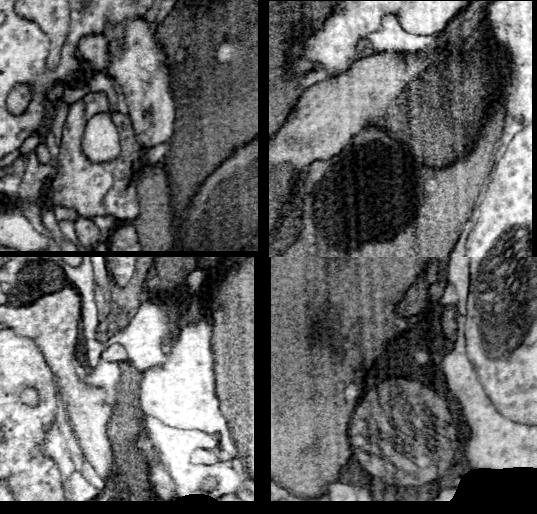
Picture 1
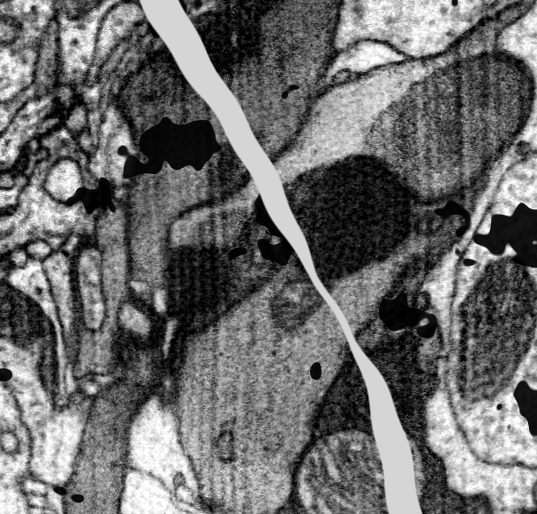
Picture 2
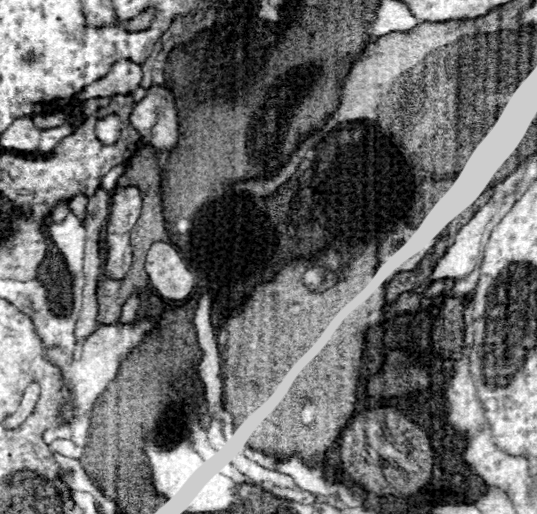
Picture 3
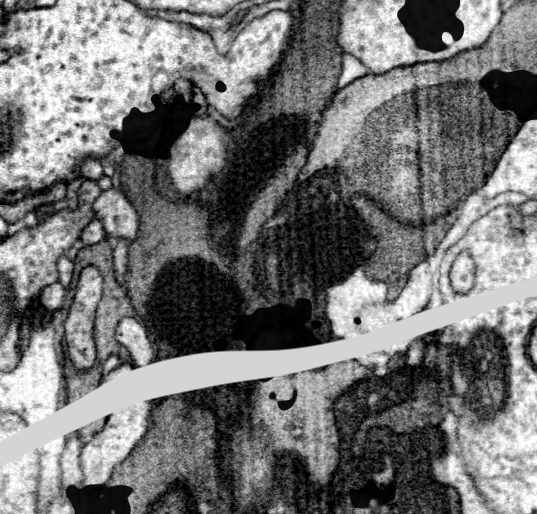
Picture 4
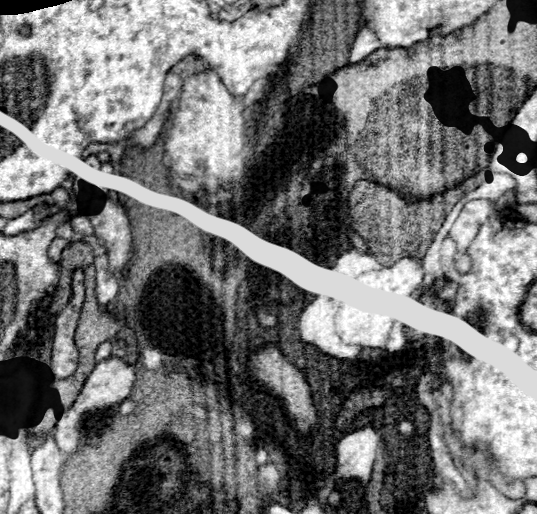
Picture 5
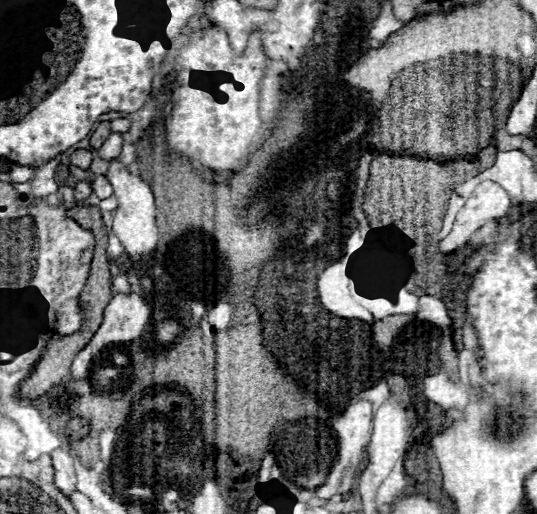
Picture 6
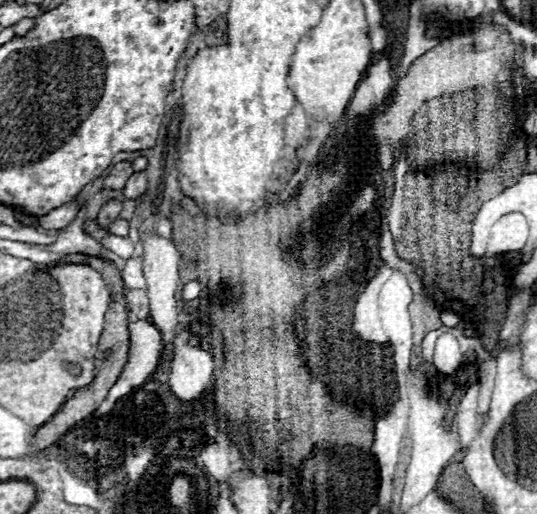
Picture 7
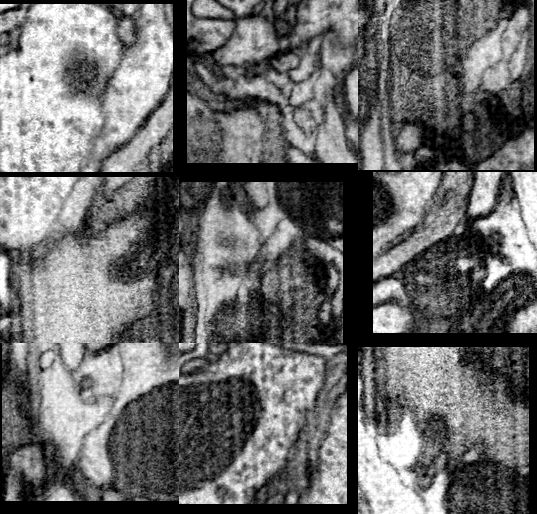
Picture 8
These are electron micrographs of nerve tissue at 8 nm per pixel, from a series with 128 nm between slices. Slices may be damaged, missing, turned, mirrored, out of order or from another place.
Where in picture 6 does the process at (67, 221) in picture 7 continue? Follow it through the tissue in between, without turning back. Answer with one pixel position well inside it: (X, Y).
(19, 174)

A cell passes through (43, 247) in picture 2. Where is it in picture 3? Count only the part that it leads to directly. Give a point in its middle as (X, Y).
(78, 205)

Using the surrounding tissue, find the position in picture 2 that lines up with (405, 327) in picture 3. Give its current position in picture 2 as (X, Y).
(383, 348)

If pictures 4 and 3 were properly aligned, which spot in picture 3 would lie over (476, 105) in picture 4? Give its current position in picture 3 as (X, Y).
(518, 54)

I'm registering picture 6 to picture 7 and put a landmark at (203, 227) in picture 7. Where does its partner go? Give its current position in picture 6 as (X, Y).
(181, 190)

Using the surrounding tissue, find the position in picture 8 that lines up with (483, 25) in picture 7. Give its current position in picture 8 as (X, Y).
(274, 223)

